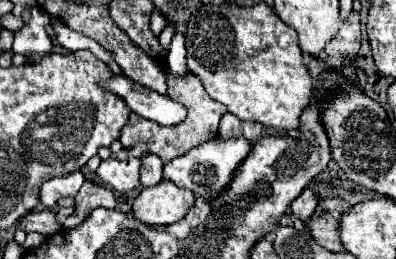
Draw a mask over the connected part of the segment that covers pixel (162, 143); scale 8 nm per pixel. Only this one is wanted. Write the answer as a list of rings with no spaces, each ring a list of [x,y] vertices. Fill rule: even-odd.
[[[189,74],[187,78],[169,76],[167,84],[169,84],[169,96],[175,98],[175,102],[181,102],[189,110],[187,118],[183,122],[179,122],[177,126],[160,126],[154,121],[145,120],[138,114],[131,114],[127,126],[123,126],[123,130],[121,130],[121,138],[119,138],[125,148],[131,148],[139,142],[149,142],[149,152],[157,154],[163,162],[169,162],[177,156],[183,156],[191,148],[213,140],[217,136],[217,126],[219,126],[223,114],[227,114],[227,108],[223,104],[219,104],[217,100],[213,100],[207,94],[207,90],[203,90],[203,84],[195,74]]]

